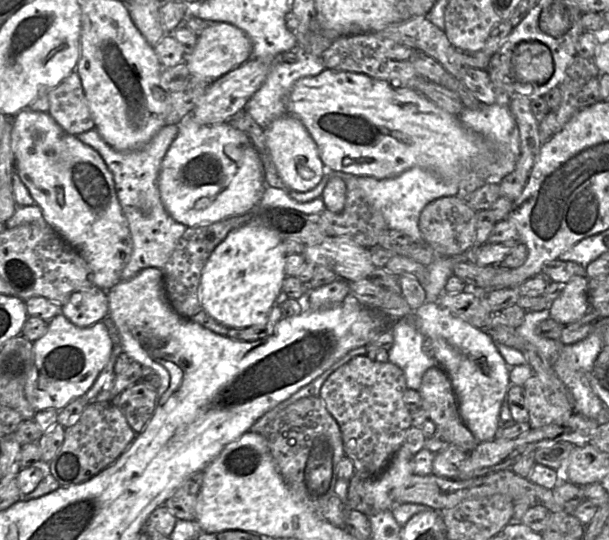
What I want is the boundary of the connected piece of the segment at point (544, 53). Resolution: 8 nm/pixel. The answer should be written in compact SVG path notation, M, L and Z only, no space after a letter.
M522 41L512 56L514 79L522 83L543 84L553 73L553 58L543 43Z

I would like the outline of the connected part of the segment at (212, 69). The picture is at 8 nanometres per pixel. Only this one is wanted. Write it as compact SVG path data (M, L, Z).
M210 22L198 35L193 52L185 56L192 75L206 81L214 81L227 74L252 57L252 42L250 38L238 27L226 22Z

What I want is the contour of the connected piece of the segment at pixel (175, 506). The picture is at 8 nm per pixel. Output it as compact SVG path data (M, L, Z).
M203 472L188 477L165 501L165 506L179 520L196 521L196 506L202 487Z

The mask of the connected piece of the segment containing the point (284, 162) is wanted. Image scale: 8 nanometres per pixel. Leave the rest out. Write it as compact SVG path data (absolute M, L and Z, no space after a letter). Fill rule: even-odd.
M286 113L276 118L265 129L264 134L273 164L287 191L306 192L319 184L325 173L325 165L314 139L298 117Z

